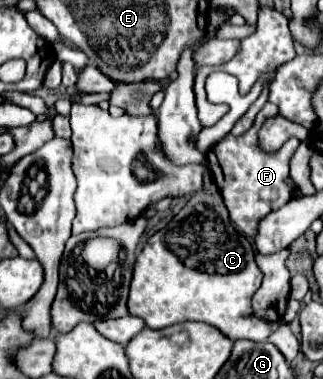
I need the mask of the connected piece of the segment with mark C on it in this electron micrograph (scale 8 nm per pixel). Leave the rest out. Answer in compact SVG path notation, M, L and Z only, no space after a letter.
M203 159L201 167L205 169L203 187L191 195L187 205L175 217L175 227L165 227L157 231L153 237L149 237L149 241L143 245L141 253L137 255L133 279L129 287L129 299L127 299L129 313L135 317L141 317L149 329L163 329L163 327L169 327L173 323L183 323L183 321L203 321L203 323L215 325L221 333L225 333L233 341L237 339L267 341L267 337L279 325L286 322L281 319L277 321L277 325L269 325L269 321L257 321L257 317L253 315L251 297L259 289L263 273L259 271L253 259L255 257L253 245L229 221L229 211L225 209L223 197L213 181L209 161Z

